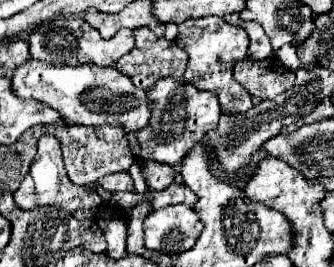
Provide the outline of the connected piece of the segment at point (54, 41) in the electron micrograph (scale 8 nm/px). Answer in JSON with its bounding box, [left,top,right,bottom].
[29,18,135,66]

